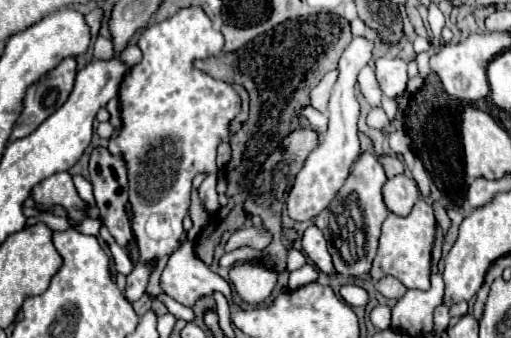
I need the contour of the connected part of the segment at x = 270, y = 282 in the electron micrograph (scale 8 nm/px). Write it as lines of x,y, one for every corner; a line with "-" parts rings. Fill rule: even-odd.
262,263
254,265
234,265
230,269
230,283
238,295
252,305
262,303
276,287
276,273

